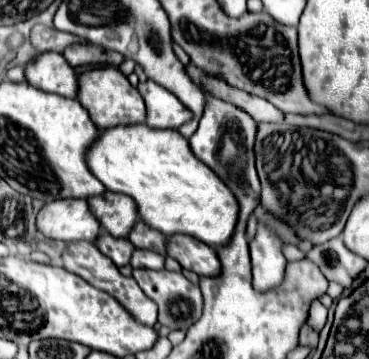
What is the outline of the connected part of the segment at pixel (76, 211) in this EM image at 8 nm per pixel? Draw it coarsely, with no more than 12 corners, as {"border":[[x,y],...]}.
{"border":[[50,202],[36,218],[62,242],[100,236],[88,202]]}

